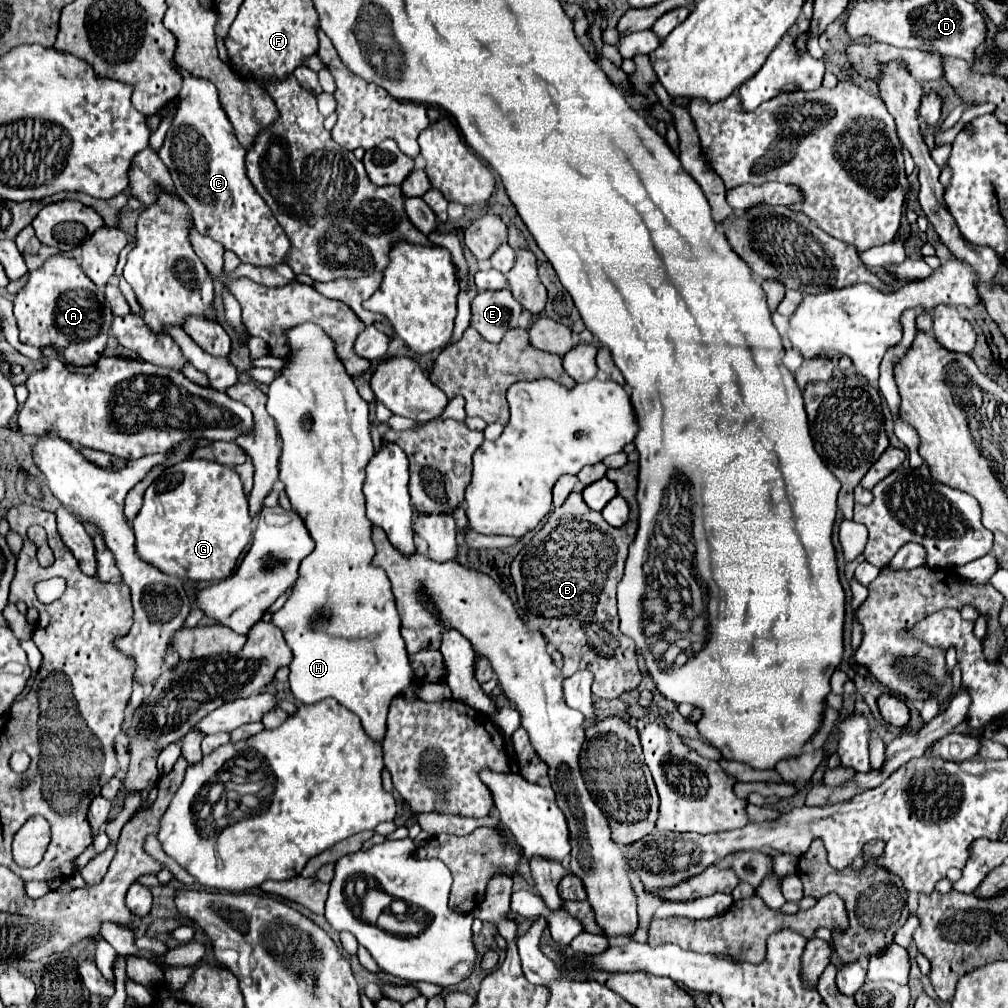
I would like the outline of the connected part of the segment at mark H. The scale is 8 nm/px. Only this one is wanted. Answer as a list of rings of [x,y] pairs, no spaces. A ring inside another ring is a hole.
[[[305,322],[305,326],[289,330],[287,338],[293,350],[285,358],[287,364],[281,370],[281,376],[269,386],[267,412],[275,420],[283,440],[279,480],[285,484],[285,494],[293,510],[303,518],[315,548],[303,558],[291,596],[281,609],[272,614],[271,622],[282,630],[285,642],[293,652],[293,660],[289,664],[289,686],[293,696],[303,704],[335,698],[341,706],[359,716],[363,730],[373,736],[373,740],[383,740],[389,702],[397,694],[411,688],[417,696],[425,696],[425,700],[443,702],[451,698],[451,690],[445,682],[419,686],[413,680],[413,668],[399,634],[399,614],[395,610],[389,578],[383,568],[371,564],[375,556],[371,540],[373,522],[365,516],[363,482],[365,466],[373,458],[375,450],[369,434],[367,402],[357,394],[353,378],[345,372],[341,362],[337,362],[333,342],[329,342],[317,326]]]

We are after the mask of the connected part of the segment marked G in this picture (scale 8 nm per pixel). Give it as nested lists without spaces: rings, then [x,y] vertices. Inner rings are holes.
[[[189,458],[165,470],[147,488],[143,496],[143,508],[133,520],[133,530],[137,540],[137,554],[145,562],[153,564],[155,568],[163,570],[169,576],[219,582],[231,574],[239,554],[249,544],[251,540],[249,524],[251,524],[249,504],[247,504],[247,496],[243,492],[239,474],[233,468],[221,466],[217,462]]]

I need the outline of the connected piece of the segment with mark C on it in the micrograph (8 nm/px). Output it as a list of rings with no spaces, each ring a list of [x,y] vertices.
[[[177,66],[177,70],[183,76],[183,86],[179,94],[179,108],[177,114],[167,130],[165,144],[159,150],[159,158],[169,168],[171,178],[175,182],[177,194],[181,200],[189,206],[191,218],[195,228],[217,240],[223,242],[225,250],[231,250],[239,256],[241,262],[253,264],[253,266],[275,266],[285,262],[285,254],[289,252],[289,240],[285,238],[285,232],[275,222],[273,214],[269,214],[269,208],[265,206],[265,200],[253,190],[253,184],[249,178],[245,178],[245,148],[237,142],[233,134],[233,126],[219,102],[219,94],[213,82],[201,76],[193,76],[191,72],[185,72]]]

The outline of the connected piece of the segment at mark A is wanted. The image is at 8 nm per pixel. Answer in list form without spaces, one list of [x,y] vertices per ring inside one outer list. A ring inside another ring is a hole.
[[[51,256],[39,270],[29,274],[29,282],[13,302],[15,318],[21,330],[19,338],[23,344],[37,348],[53,346],[67,362],[75,366],[89,366],[103,354],[113,314],[103,296],[103,290],[89,282],[71,256]]]

